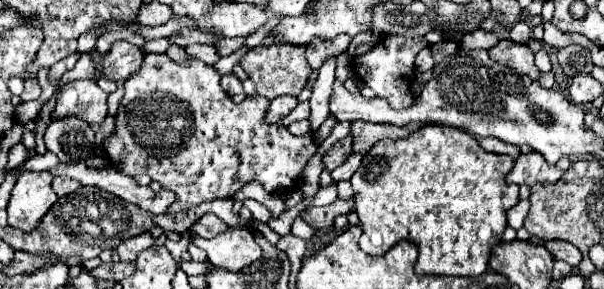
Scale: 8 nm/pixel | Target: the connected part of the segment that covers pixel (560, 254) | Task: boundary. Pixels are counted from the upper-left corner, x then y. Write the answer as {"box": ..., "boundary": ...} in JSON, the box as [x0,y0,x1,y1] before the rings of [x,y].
{"box":[544,241,582,267],"boundary":[[[546,241],[544,247],[546,247],[556,259],[562,259],[562,261],[570,263],[572,267],[576,267],[576,265],[580,263],[580,259],[582,259],[580,251],[578,251],[572,243],[568,243],[568,241]]]}

